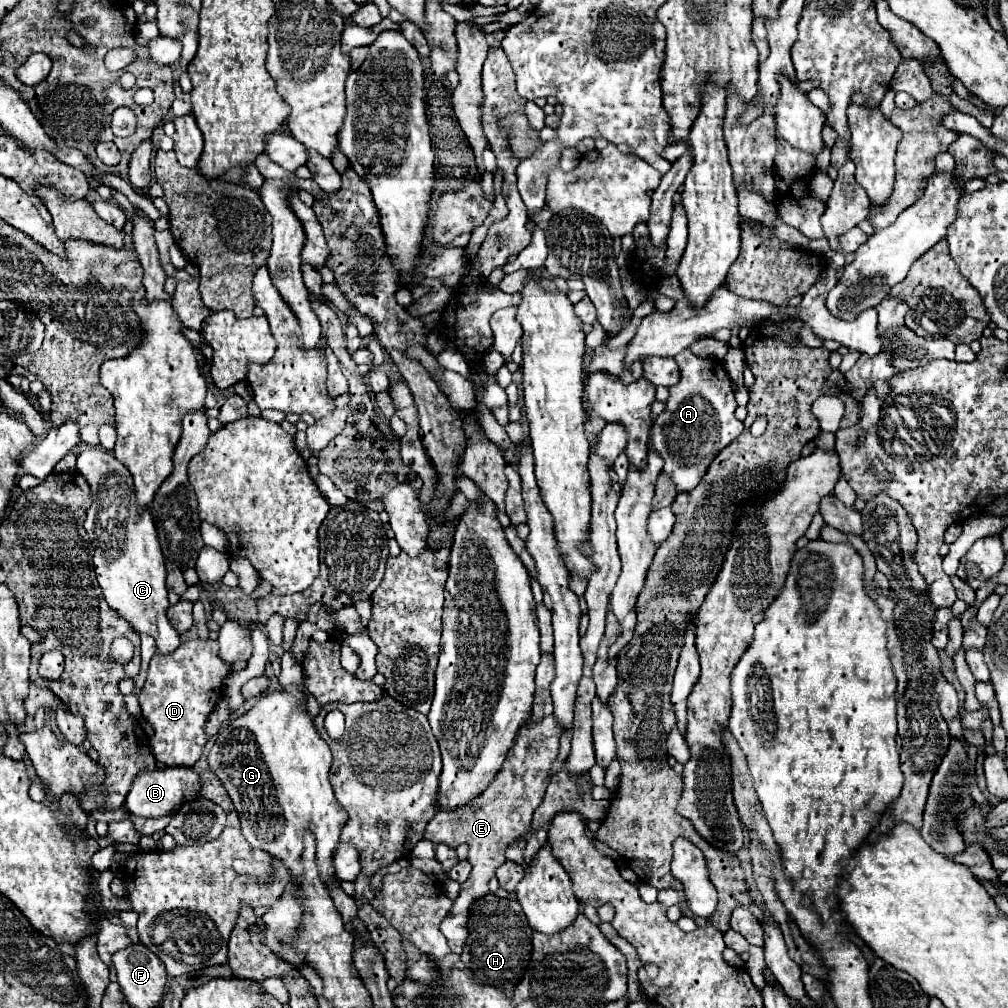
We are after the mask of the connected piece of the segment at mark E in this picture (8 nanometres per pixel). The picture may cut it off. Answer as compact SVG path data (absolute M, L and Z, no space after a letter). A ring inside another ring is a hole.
M545 716L543 720L529 718L517 732L515 744L509 750L503 768L497 772L493 782L471 802L475 806L459 806L455 810L447 810L437 806L435 816L429 820L423 838L431 840L433 844L447 844L447 846L469 846L469 862L473 864L471 878L461 884L461 894L453 902L449 914L441 922L441 932L445 934L451 952L461 954L465 944L465 918L469 906L473 904L475 896L485 896L489 892L487 884L495 876L497 866L505 860L505 848L519 836L531 832L531 818L535 808L541 804L543 794L547 790L549 778L547 772L551 762L557 758L559 752L559 736L557 722Z

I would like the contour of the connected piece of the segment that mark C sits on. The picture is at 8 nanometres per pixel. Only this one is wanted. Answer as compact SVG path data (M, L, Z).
M87 446L77 458L77 472L83 474L91 486L93 504L87 510L85 530L95 548L93 566L105 600L113 606L113 610L123 614L127 622L131 622L135 632L153 636L157 652L167 654L175 650L181 644L181 636L165 616L169 602L165 596L167 586L163 552L153 526L151 510L139 510L135 502L135 488L129 470L113 456L113 452L99 446Z

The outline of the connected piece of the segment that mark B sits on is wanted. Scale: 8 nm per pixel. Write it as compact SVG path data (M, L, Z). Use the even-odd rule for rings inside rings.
M191 768L141 770L131 784L131 790L125 798L123 808L135 818L161 818L169 812L177 812L181 808L181 804L187 802L189 798L195 798L199 794L199 784L201 784L201 778Z

